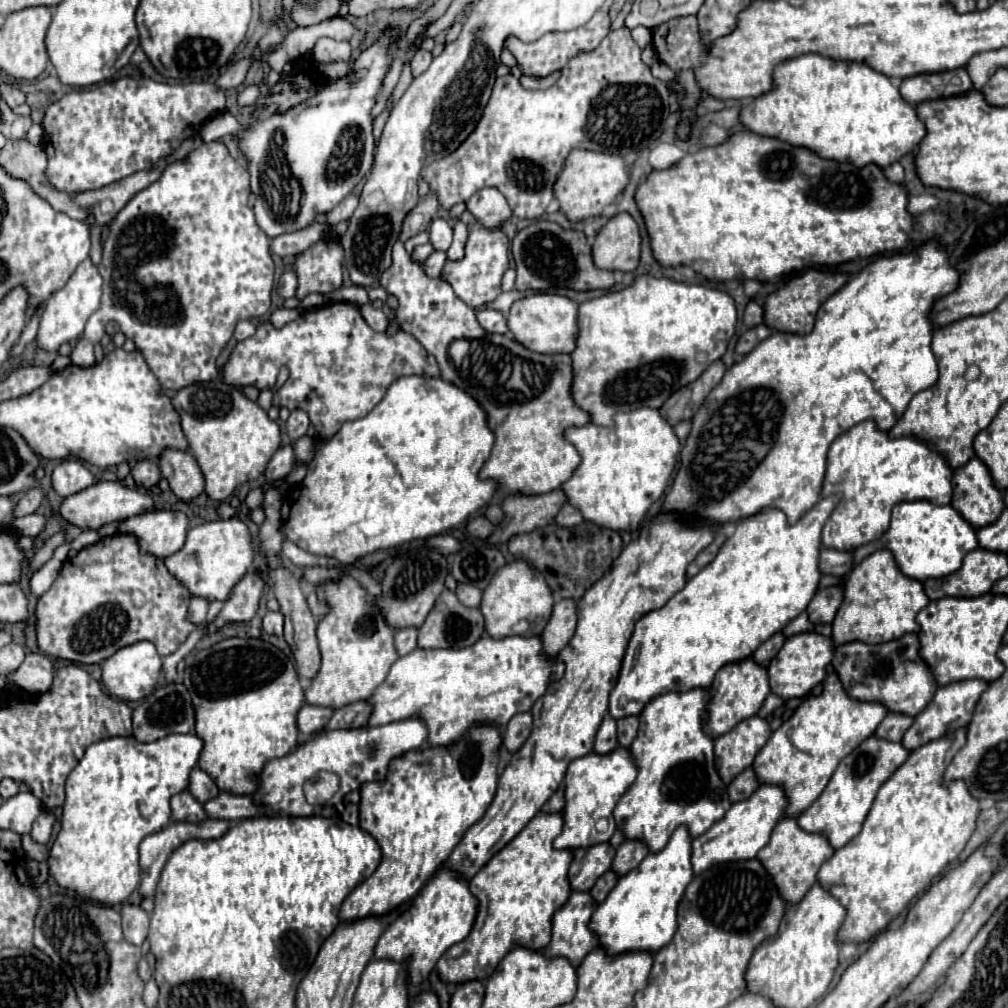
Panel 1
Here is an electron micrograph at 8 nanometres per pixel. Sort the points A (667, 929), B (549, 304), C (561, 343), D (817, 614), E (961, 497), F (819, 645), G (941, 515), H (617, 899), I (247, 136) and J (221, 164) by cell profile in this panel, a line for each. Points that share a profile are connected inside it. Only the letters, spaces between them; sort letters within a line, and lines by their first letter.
A H
B C
D
E
F
G
I
J

